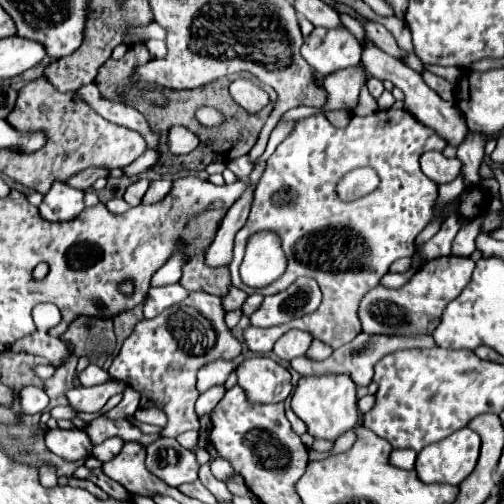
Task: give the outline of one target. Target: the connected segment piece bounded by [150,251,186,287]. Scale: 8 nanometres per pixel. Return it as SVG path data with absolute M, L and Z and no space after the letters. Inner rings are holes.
M178 251L178 259L170 259L162 266L151 278L152 287L166 285L166 283L178 283L182 276L182 267L184 265L184 255Z

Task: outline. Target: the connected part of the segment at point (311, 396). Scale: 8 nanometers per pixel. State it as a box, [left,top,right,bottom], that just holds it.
[292,375,356,439]

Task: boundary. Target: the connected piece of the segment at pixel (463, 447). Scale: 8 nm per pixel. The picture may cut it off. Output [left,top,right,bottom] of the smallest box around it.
[416,427,480,485]

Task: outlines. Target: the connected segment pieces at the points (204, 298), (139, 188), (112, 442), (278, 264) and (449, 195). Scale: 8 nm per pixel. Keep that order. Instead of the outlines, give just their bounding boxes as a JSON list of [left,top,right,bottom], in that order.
[[108,293,242,437],[124,179,150,207],[92,437,124,462],[240,233,286,287],[438,173,464,207]]

